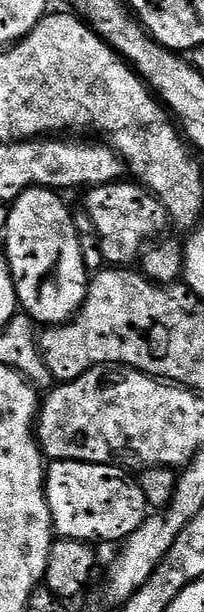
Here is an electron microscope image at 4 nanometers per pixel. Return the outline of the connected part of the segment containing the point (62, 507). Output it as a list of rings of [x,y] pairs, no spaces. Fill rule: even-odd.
[[[54,460],[45,473],[45,497],[53,518],[53,531],[67,540],[117,540],[123,542],[150,511],[140,483],[115,464],[92,464],[78,460]]]

